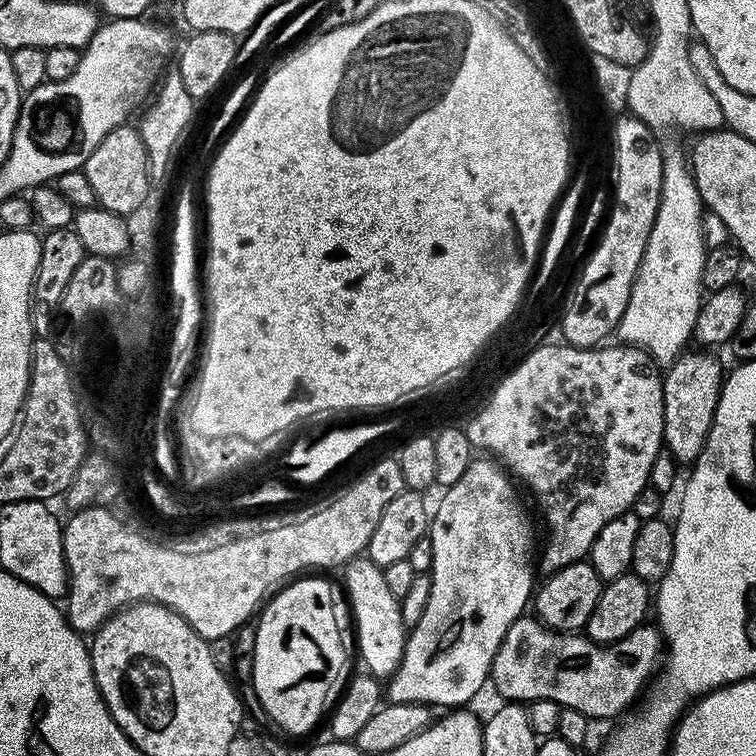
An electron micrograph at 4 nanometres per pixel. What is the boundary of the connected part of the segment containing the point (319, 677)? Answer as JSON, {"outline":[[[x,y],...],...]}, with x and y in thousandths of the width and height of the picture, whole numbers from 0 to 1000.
{"outline":[[[402,765],[388,766],[380,775],[372,776],[348,800],[343,811],[344,827],[339,831],[339,845],[333,852],[336,913],[352,939],[354,952],[365,956],[373,967],[382,968],[386,974],[405,972],[427,950],[429,940],[431,947],[437,934],[446,930],[447,922],[455,915],[463,899],[460,857],[455,853],[454,839],[450,837],[450,820],[444,816],[439,778],[429,767],[397,766]]]}

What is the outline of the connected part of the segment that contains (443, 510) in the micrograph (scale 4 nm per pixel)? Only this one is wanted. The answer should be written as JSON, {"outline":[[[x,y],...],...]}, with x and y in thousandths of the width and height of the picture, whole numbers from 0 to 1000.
{"outline":[[[626,606],[622,608],[620,615],[616,616],[616,624],[611,627],[611,632],[602,638],[601,642],[595,642],[586,647],[585,653],[587,657],[582,661],[582,668],[575,668],[574,676],[569,683],[569,708],[571,710],[571,721],[574,722],[574,738],[571,739],[571,754],[570,754],[570,765],[571,774],[569,775],[569,796],[563,796],[563,808],[558,812],[558,817],[553,817],[553,823],[550,825],[544,827],[542,835],[538,837],[537,845],[534,848],[534,865],[532,868],[532,876],[526,881],[526,886],[517,894],[517,897],[512,901],[511,905],[511,921],[517,930],[521,931],[565,931],[567,934],[575,934],[578,931],[582,935],[582,939],[603,939],[610,934],[619,934],[624,925],[628,923],[630,919],[634,918],[635,914],[639,913],[640,905],[647,903],[648,890],[651,886],[651,877],[653,876],[653,865],[659,865],[659,854],[664,854],[664,844],[669,844],[669,833],[675,833],[675,828],[677,824],[683,821],[688,815],[694,813],[697,802],[700,803],[701,795],[706,788],[706,771],[704,772],[704,751],[706,757],[706,747],[712,741],[712,714],[709,720],[709,704],[704,700],[704,688],[698,684],[698,677],[693,673],[693,667],[688,663],[688,656],[683,652],[684,642],[680,639],[679,631],[673,628],[671,623],[655,607],[651,606],[639,606],[640,608],[634,608],[634,606]]]}

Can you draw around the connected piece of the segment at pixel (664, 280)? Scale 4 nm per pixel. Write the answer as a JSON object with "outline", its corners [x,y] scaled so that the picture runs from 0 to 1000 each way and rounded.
{"outline":[[[882,197],[878,208],[878,229],[876,230],[876,257],[870,283],[865,288],[865,299],[860,304],[857,324],[847,354],[841,358],[841,372],[836,374],[836,388],[831,396],[828,410],[823,415],[817,430],[817,444],[827,456],[849,460],[869,483],[884,484],[911,459],[921,437],[921,422],[926,414],[929,401],[929,357],[934,324],[929,294],[934,284],[921,242],[915,234],[911,213],[897,197]]]}

